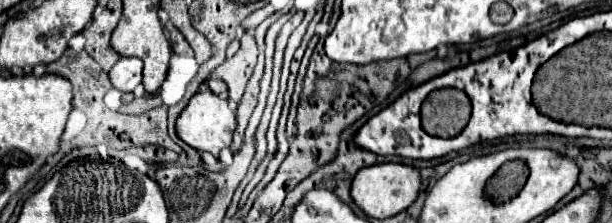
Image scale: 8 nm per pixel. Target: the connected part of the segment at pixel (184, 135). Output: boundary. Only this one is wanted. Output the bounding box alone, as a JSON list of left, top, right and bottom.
[177,89,237,157]

